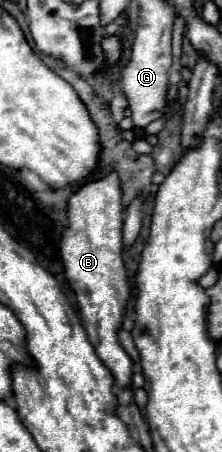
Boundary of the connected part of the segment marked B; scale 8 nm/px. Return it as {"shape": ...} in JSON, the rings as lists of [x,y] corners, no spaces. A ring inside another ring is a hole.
{"shape":[[[115,172],[105,180],[93,180],[83,184],[71,198],[67,206],[69,228],[65,228],[61,238],[61,256],[65,264],[65,276],[77,294],[81,308],[81,320],[85,324],[89,342],[93,344],[97,356],[113,372],[119,386],[131,384],[131,360],[121,348],[117,330],[121,328],[123,310],[129,300],[129,284],[123,266],[123,206],[121,206],[121,186]]]}

